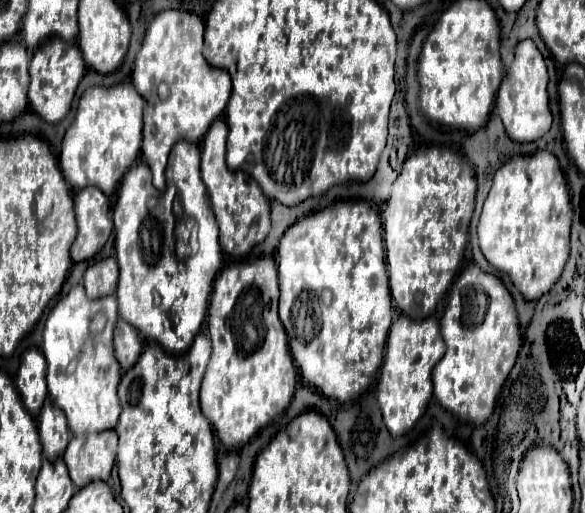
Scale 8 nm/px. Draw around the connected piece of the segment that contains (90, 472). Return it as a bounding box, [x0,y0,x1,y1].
[63,431,117,487]

